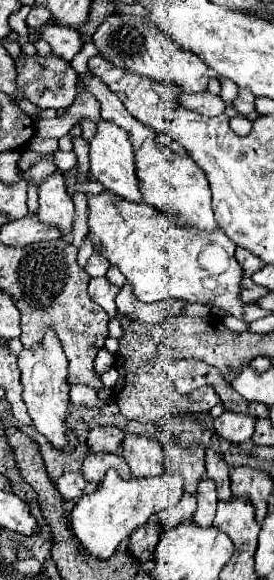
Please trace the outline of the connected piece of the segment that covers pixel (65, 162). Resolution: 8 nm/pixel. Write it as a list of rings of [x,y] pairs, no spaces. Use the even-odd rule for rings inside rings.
[[[58,148],[51,154],[54,156],[57,170],[61,172],[66,172],[77,165],[77,156],[73,151],[63,152]]]

